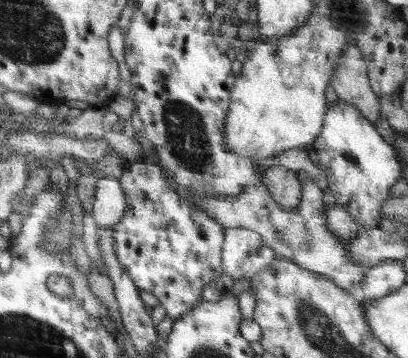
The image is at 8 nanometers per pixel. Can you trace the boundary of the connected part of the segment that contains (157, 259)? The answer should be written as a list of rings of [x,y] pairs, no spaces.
[[[153,161],[149,162],[135,162],[133,164],[129,164],[125,162],[123,164],[123,173],[121,175],[120,186],[123,189],[125,197],[126,197],[126,208],[125,214],[123,214],[123,218],[119,224],[113,225],[114,227],[114,250],[117,254],[119,263],[123,269],[127,270],[129,277],[133,280],[133,283],[138,287],[139,290],[148,291],[151,295],[154,295],[160,304],[166,309],[167,315],[171,317],[173,321],[177,318],[180,318],[180,315],[187,314],[188,311],[192,310],[193,306],[196,306],[196,303],[199,303],[201,300],[201,289],[205,287],[205,285],[209,284],[209,281],[213,281],[213,279],[219,279],[219,276],[224,272],[223,268],[223,245],[224,245],[224,234],[225,229],[221,227],[221,225],[217,224],[215,221],[211,221],[209,217],[207,217],[206,213],[201,213],[201,211],[193,211],[187,202],[183,203],[181,201],[181,197],[167,185],[167,181],[163,179],[163,175],[161,175],[161,169],[157,167],[157,165],[153,165]]]

